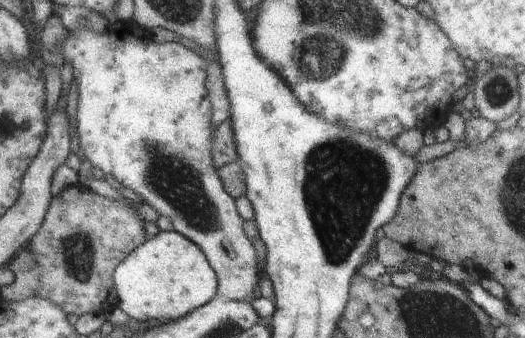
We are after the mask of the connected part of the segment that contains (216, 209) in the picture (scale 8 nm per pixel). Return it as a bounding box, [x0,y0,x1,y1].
[62,20,260,302]

